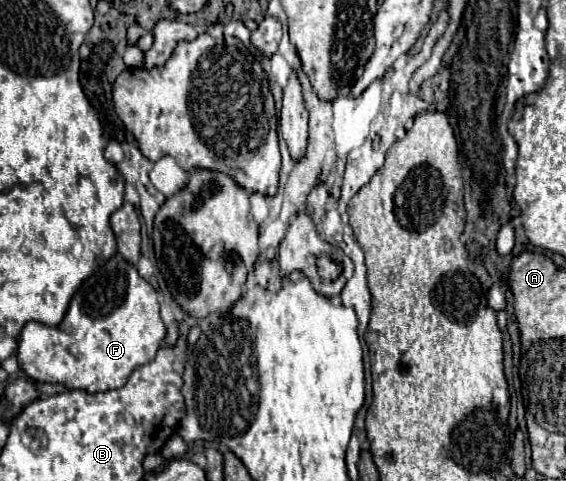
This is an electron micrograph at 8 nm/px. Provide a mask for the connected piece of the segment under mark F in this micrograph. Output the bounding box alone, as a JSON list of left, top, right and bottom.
[17,254,165,392]

